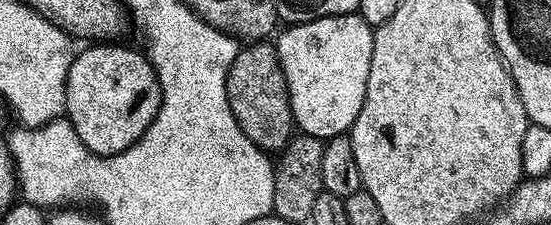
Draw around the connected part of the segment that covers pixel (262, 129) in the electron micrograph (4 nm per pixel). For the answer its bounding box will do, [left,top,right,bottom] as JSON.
[227,39,297,155]

